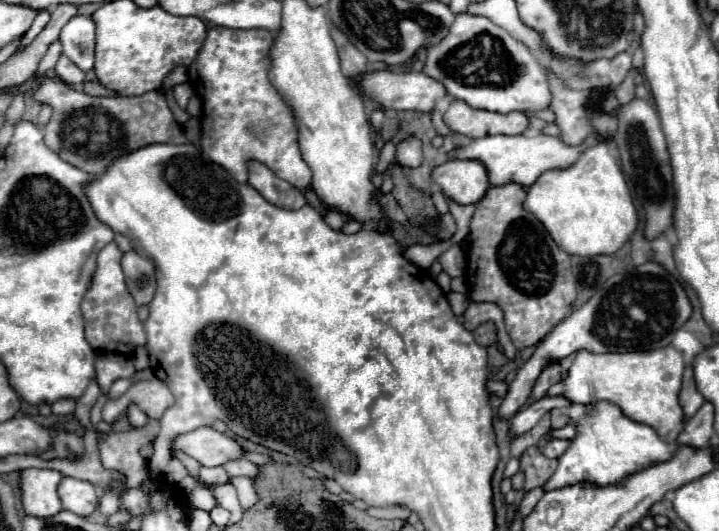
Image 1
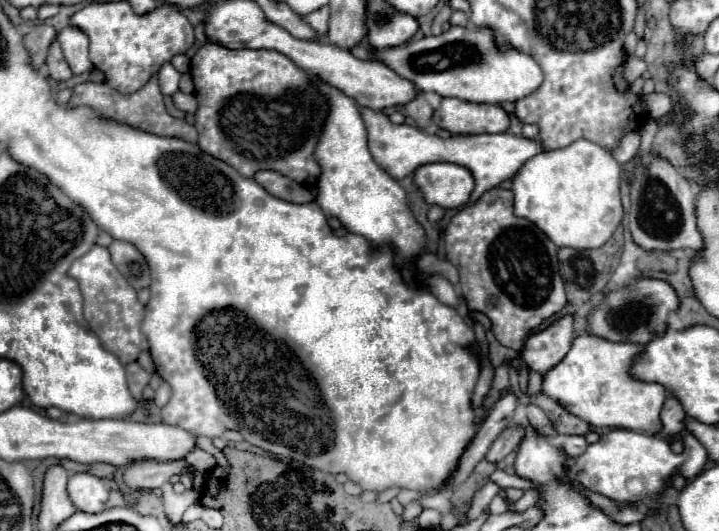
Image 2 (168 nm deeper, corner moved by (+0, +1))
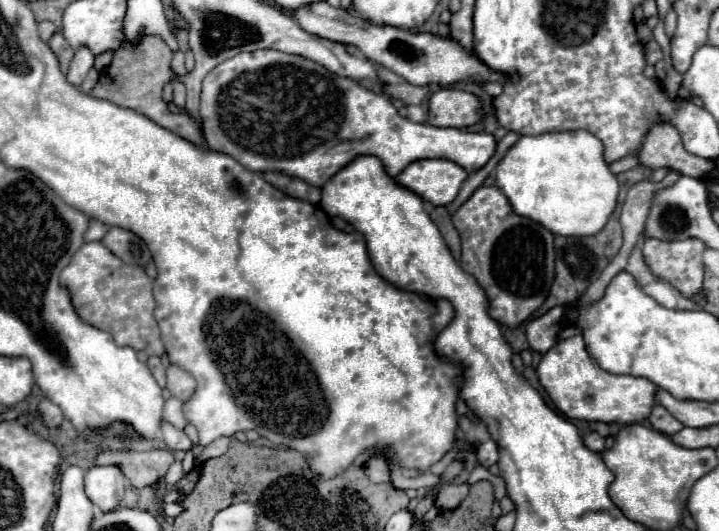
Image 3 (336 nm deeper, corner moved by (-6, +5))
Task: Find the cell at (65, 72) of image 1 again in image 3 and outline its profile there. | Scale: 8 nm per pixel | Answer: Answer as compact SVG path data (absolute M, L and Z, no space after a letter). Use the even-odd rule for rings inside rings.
M57 31L57 33L49 39L49 47L51 47L51 51L57 55L59 65L61 65L61 71L67 73L69 63L71 63L71 57L73 57L73 49L71 49L71 45L65 41L63 33Z

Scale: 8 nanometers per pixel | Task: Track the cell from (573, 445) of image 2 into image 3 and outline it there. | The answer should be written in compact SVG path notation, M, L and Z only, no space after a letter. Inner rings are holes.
M595 431L587 433L587 435L583 437L583 443L585 443L587 449L591 449L591 451L595 451L595 453L601 453L601 451L605 449L605 439L603 439L599 433L595 433Z

